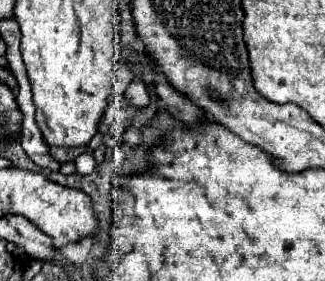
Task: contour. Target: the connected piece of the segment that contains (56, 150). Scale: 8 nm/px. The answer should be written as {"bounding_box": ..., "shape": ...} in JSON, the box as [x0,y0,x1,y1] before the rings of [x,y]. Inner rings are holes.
{"bounding_box":[50,147,88,163],"shape":[[[50,147],[50,153],[52,157],[58,161],[58,163],[70,163],[70,161],[76,161],[78,155],[86,153],[88,147],[78,147],[78,149],[68,149],[68,147]]]}

